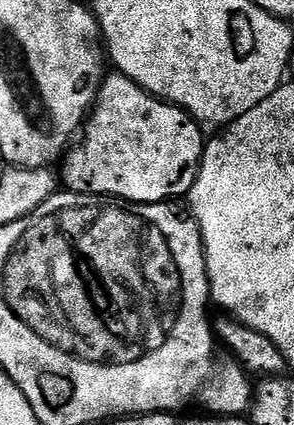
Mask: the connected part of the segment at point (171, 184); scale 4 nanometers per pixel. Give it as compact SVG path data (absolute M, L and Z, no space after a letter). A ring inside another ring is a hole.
M115 70L104 79L99 95L81 129L83 145L72 147L66 153L67 165L61 172L68 189L86 192L88 196L113 196L133 204L162 204L174 201L174 196L186 197L199 173L205 147L204 129L189 113L152 96L129 77Z

